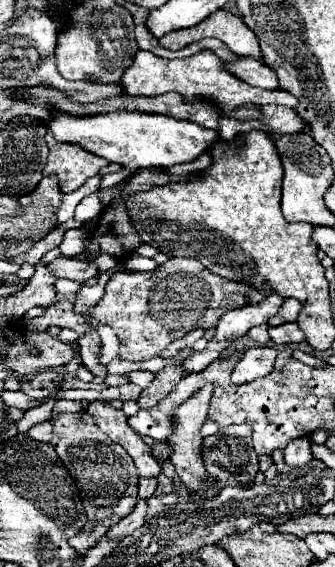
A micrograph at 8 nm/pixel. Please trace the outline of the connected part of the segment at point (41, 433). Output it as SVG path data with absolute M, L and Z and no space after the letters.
M42 421L42 423L34 425L34 427L28 431L28 435L30 435L32 439L36 439L36 441L48 443L48 441L52 439L52 423L50 423L50 421Z

